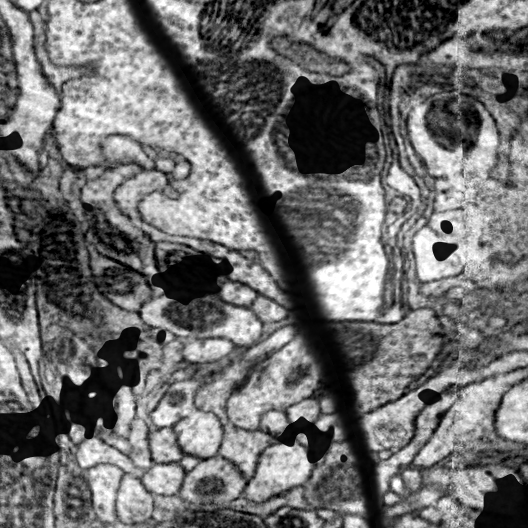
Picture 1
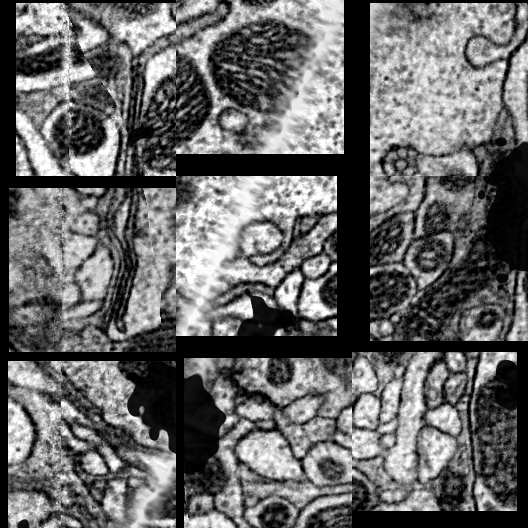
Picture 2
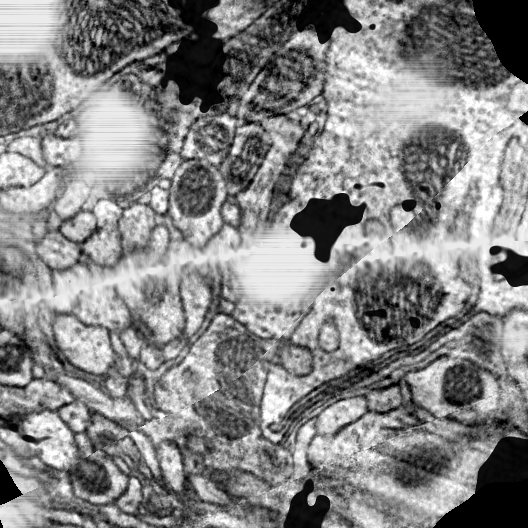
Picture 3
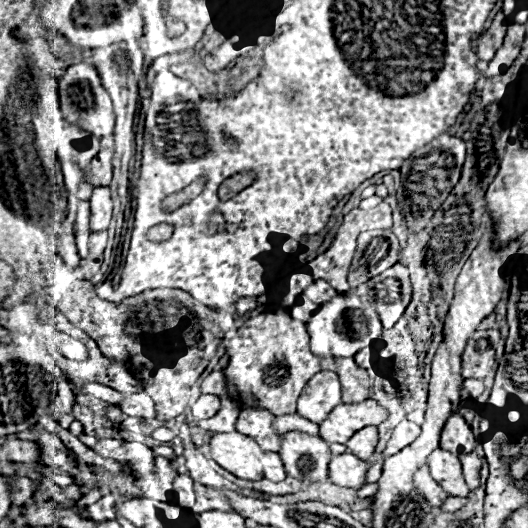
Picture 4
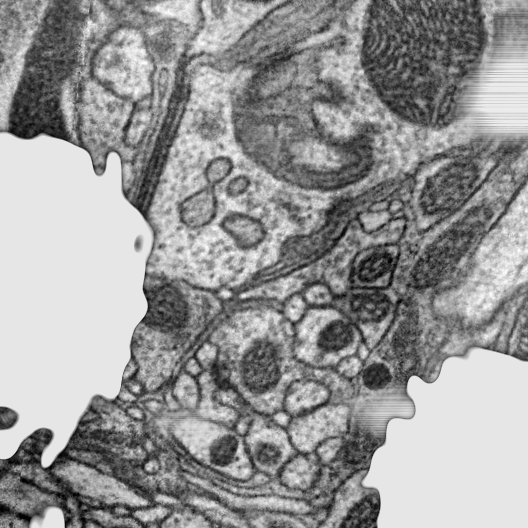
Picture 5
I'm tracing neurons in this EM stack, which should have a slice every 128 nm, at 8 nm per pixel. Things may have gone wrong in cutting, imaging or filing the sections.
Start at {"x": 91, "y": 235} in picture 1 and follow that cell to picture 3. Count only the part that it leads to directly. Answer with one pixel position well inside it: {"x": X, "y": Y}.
{"x": 293, "y": 77}

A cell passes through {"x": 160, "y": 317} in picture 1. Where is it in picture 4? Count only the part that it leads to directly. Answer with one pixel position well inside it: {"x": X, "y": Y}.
{"x": 339, "y": 330}

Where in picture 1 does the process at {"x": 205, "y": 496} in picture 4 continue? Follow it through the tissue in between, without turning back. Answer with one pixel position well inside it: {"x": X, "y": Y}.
{"x": 358, "y": 527}

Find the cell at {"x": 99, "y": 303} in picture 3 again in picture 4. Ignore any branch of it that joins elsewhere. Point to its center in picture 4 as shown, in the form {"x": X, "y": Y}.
{"x": 252, "y": 422}

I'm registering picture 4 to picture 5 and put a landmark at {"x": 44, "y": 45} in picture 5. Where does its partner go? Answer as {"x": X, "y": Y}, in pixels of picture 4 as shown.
{"x": 14, "y": 80}

